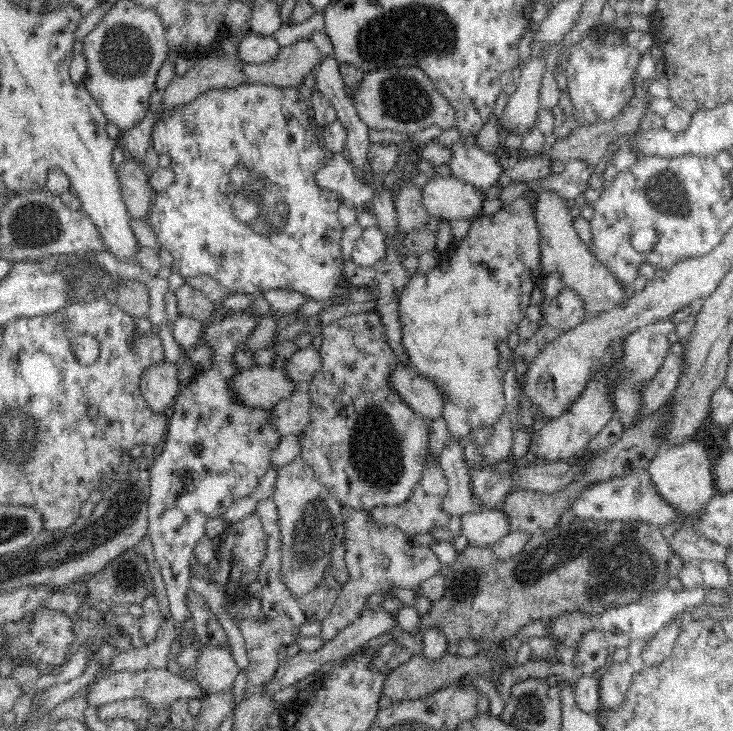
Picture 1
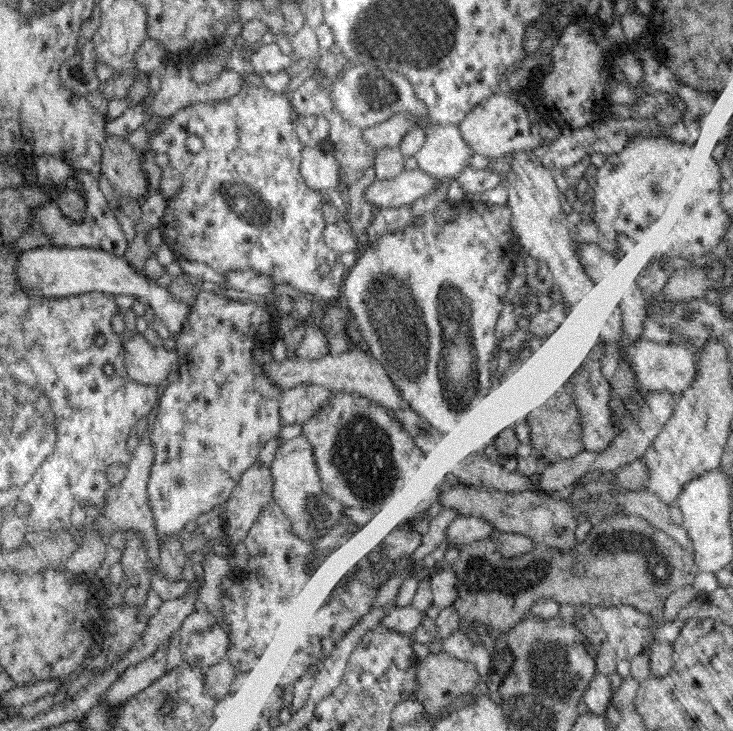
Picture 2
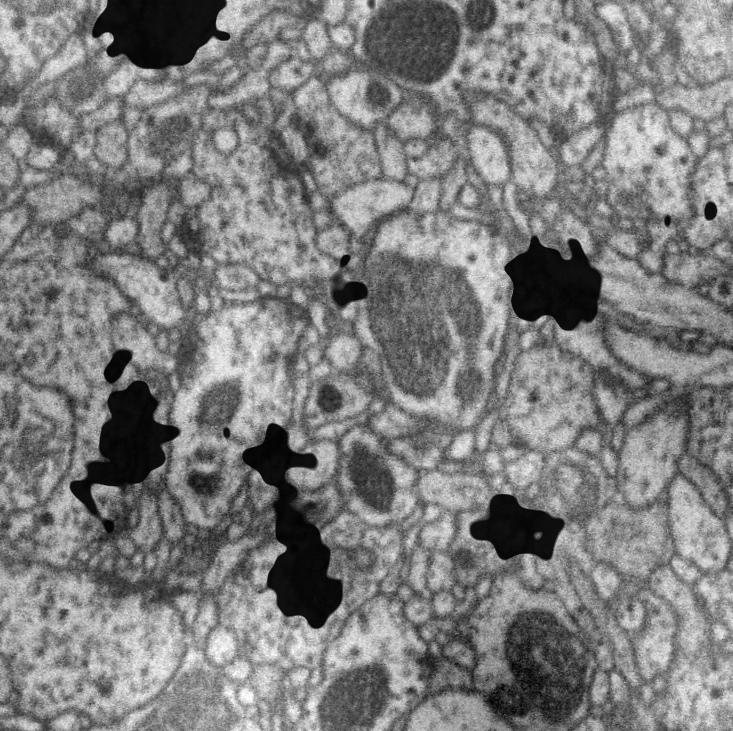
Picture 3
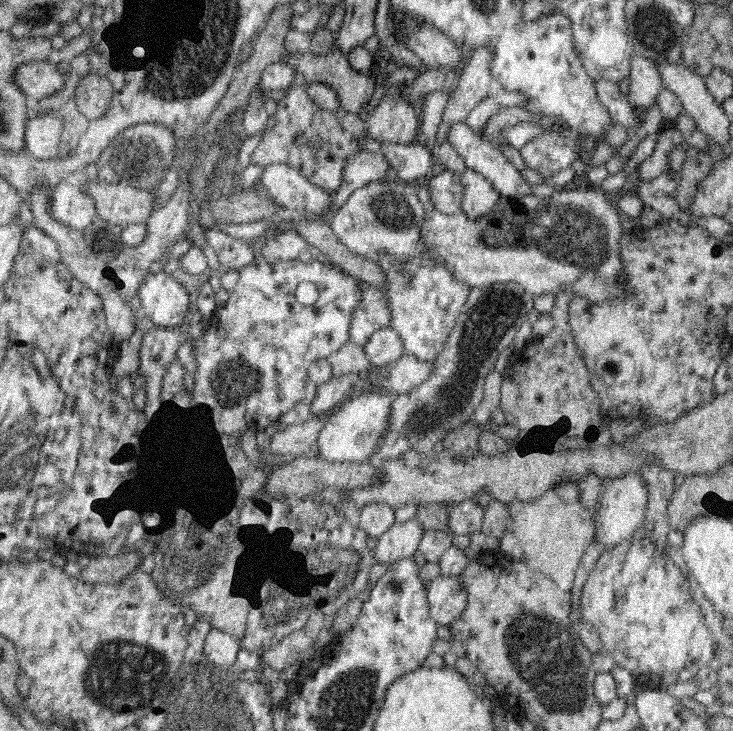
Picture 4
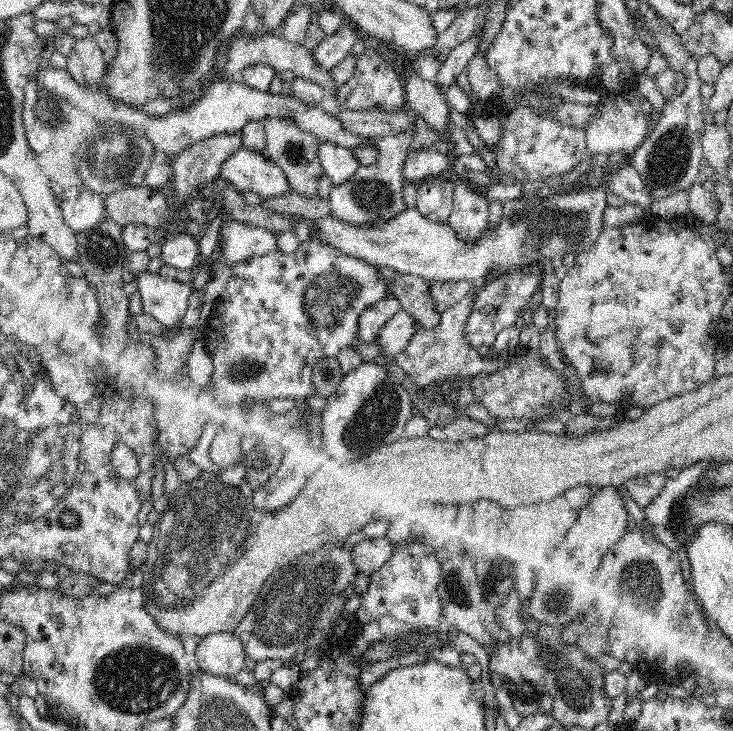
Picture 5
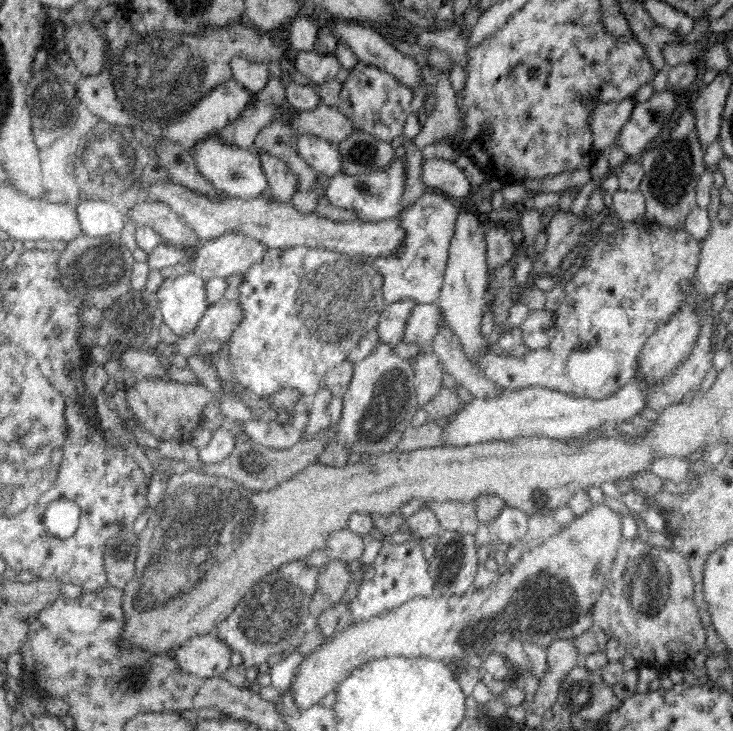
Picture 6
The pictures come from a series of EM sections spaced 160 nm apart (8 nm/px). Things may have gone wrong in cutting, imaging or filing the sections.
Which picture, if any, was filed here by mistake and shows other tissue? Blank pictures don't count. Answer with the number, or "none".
none

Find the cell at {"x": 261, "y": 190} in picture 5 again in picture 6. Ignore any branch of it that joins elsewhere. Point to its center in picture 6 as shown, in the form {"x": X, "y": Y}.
{"x": 239, "y": 173}

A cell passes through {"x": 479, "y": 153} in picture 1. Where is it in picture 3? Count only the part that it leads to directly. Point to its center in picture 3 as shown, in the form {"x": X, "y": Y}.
{"x": 439, "y": 159}

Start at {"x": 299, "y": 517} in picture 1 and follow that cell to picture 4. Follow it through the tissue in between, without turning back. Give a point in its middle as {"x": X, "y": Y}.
{"x": 353, "y": 436}

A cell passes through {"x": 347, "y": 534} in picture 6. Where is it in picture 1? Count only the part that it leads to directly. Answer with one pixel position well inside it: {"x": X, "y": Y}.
{"x": 491, "y": 526}

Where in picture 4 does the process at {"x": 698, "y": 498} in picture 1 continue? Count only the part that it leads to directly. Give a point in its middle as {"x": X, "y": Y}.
{"x": 727, "y": 565}

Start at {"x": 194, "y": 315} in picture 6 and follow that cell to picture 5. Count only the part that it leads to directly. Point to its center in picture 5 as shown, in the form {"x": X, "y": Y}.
{"x": 166, "y": 302}

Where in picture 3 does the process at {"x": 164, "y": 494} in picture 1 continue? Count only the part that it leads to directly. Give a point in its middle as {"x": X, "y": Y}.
{"x": 235, "y": 400}

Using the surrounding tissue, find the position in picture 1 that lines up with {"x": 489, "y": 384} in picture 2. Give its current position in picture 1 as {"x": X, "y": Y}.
{"x": 503, "y": 395}

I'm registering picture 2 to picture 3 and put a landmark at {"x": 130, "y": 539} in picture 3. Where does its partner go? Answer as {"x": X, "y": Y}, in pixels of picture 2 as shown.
{"x": 118, "y": 530}

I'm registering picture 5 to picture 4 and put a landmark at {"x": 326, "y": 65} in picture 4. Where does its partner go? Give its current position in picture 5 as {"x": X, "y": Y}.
{"x": 320, "y": 62}

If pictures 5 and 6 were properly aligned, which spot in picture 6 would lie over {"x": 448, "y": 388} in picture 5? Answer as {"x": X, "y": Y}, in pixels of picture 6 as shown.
{"x": 454, "y": 391}

